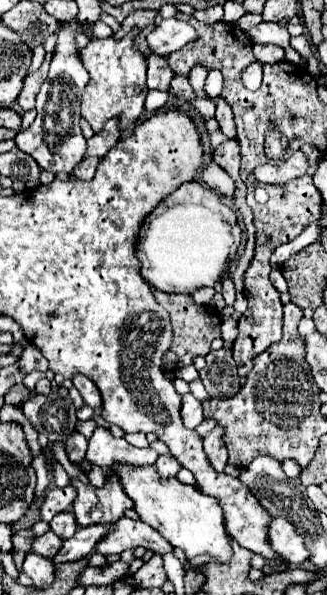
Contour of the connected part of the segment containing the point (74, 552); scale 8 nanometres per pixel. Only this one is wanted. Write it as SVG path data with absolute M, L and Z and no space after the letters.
M90 525L90 527L80 527L74 537L66 539L62 549L58 551L58 555L54 557L54 563L66 563L66 561L80 561L84 557L88 557L98 539L104 539L110 531L114 531L114 525Z

